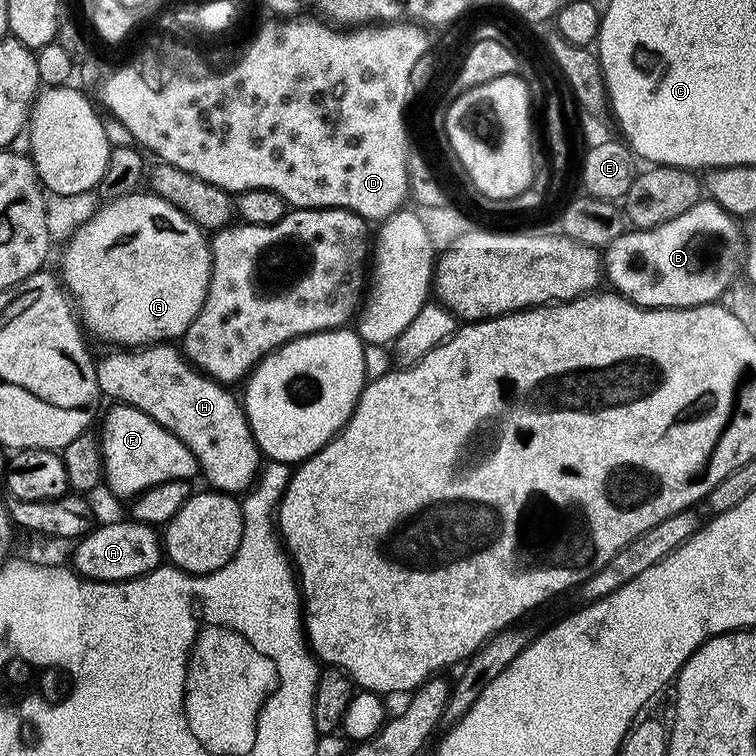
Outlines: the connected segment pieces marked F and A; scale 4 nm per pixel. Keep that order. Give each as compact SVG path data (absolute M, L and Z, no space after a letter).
M119 402L111 405L113 408L108 413L105 411L104 416L104 433L99 433L100 453L104 455L104 480L106 488L113 492L116 496L128 496L127 498L135 498L148 488L158 486L162 482L170 482L171 480L191 481L192 475L197 475L198 465L194 454L190 454L190 450L179 437L162 427L158 422L154 422L154 418L150 418L146 414L142 414L142 410L138 410L129 404L121 404Z
M131 518L116 520L113 524L102 525L101 528L93 527L91 531L80 536L74 546L76 549L72 552L71 567L88 580L133 580L161 567L165 559L161 533L153 525Z

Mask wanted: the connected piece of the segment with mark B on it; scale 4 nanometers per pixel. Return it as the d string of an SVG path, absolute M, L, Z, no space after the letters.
M711 198L653 228L626 230L602 252L602 272L613 289L639 308L714 304L745 267L745 233Z

